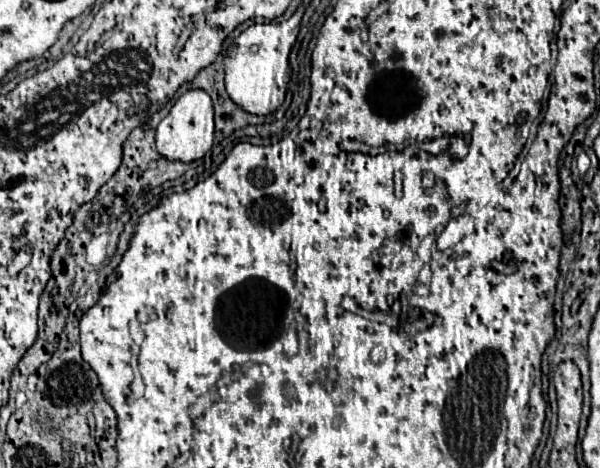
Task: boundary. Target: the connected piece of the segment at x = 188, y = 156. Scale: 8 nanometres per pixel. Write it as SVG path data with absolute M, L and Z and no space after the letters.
M189 90L185 92L175 106L171 108L169 116L161 120L157 126L157 150L163 158L179 160L181 162L193 162L203 158L211 146L213 146L213 104L207 92L203 90Z

